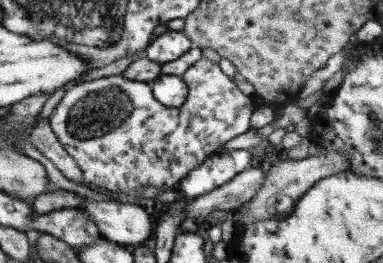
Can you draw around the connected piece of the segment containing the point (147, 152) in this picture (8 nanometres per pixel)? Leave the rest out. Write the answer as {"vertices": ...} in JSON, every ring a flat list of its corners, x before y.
{"vertices":[[202,56,202,58,197,61,195,65,189,67,181,77,188,85,188,96,186,97,185,103,177,108,166,107,159,103,159,100,155,99,155,96,152,94,152,86,150,83,133,81,132,79,127,79,123,74,84,81,69,87,65,95,60,98,58,107,55,108,53,114,48,118,48,121,59,144,61,144,65,152,71,155,77,162,77,166,79,166,81,172,83,172,83,180,85,180,86,184,103,187,103,189,108,189,109,191,122,191,125,195,136,195,136,191,140,190,143,186,153,186,156,187,158,191,171,190,179,180,185,178,191,170,201,166,213,152,224,146,228,141,252,129,250,120,251,116,253,116,253,111,255,111,258,106,256,104,256,98,247,96,245,93,241,92,235,82,233,82,233,78,230,78,222,72,220,64]]}

